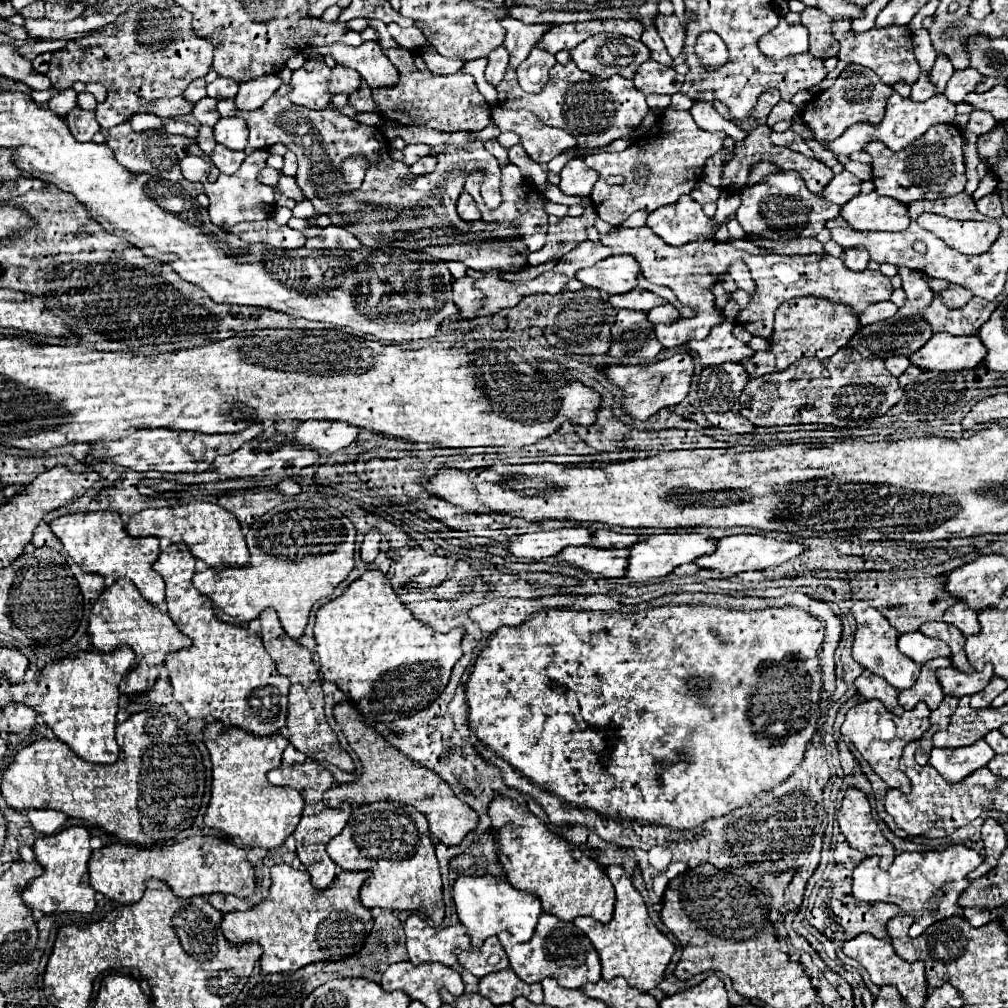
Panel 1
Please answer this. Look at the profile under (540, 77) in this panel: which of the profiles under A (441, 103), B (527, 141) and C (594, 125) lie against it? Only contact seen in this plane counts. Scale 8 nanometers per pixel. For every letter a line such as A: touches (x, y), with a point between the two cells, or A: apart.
A: apart
B: apart
C: touches (532, 92)

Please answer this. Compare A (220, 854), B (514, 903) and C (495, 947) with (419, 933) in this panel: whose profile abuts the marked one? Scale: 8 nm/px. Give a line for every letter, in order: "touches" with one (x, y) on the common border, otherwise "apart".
A: apart
B: touches (467, 933)
C: touches (461, 950)

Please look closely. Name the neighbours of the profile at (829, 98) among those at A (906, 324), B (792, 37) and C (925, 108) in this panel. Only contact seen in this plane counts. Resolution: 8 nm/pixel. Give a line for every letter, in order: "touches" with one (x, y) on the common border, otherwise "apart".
A: apart
B: apart
C: touches (863, 122)

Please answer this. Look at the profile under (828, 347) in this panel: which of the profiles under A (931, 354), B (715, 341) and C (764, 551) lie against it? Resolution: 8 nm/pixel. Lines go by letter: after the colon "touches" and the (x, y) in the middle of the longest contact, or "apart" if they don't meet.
A: apart
B: touches (748, 357)
C: apart

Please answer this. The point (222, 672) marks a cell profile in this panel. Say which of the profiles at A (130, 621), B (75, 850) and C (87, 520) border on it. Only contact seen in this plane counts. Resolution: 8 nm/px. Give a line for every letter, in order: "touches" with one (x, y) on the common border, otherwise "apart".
A: touches (180, 630)
B: apart
C: touches (160, 576)

